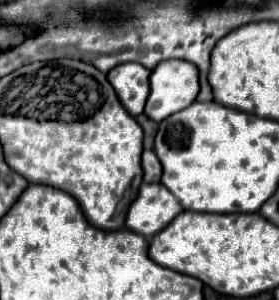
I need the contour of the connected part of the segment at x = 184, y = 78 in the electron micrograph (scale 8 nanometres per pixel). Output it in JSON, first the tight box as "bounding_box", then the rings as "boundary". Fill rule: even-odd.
{"bounding_box":[145,60,199,122],"boundary":[[[165,60],[151,72],[151,94],[145,114],[161,122],[167,116],[187,108],[199,94],[197,66],[185,60]]]}

